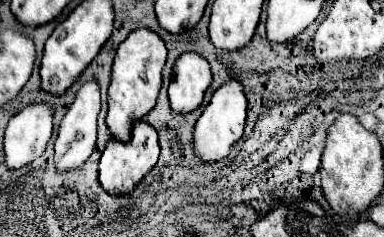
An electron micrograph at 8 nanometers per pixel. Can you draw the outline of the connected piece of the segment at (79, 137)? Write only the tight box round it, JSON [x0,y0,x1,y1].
[54,80,100,172]

